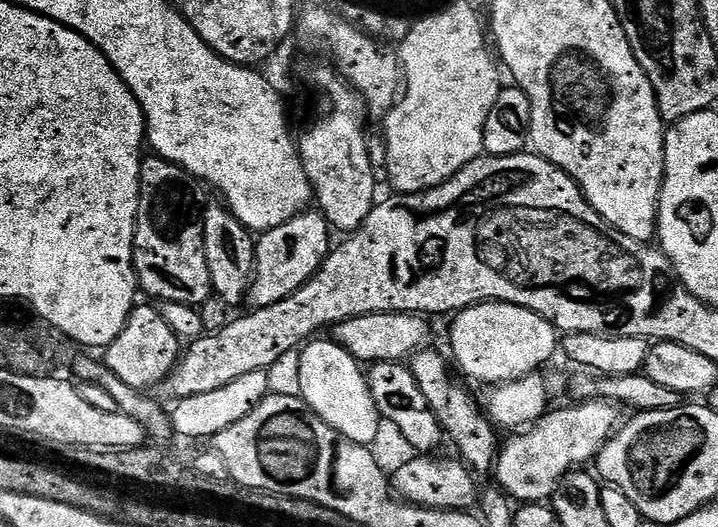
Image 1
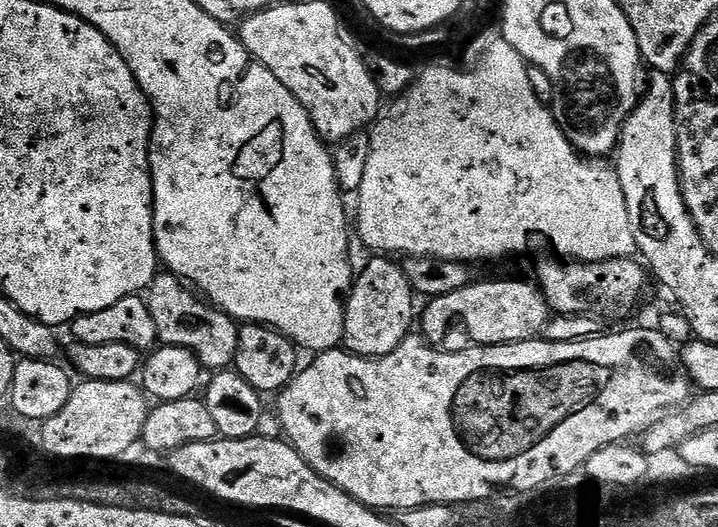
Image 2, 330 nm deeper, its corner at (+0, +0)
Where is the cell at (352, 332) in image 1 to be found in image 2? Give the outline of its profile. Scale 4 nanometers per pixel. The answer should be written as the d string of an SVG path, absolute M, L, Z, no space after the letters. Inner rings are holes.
M488 280L485 284L475 284L469 282L462 288L455 288L450 294L433 296L423 305L422 315L418 324L422 329L422 335L427 343L433 346L443 345L444 335L448 332L448 327L455 320L461 320L464 328L468 331L468 336L473 345L483 346L486 344L517 344L523 340L537 339L543 333L550 319L550 305L544 293L540 291L535 283L527 284L524 280Z

